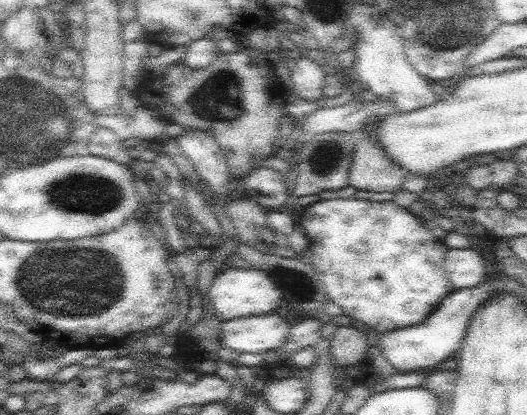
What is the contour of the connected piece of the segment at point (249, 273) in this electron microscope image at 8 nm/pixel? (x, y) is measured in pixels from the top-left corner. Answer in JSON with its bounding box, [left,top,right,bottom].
[205,265,286,323]

